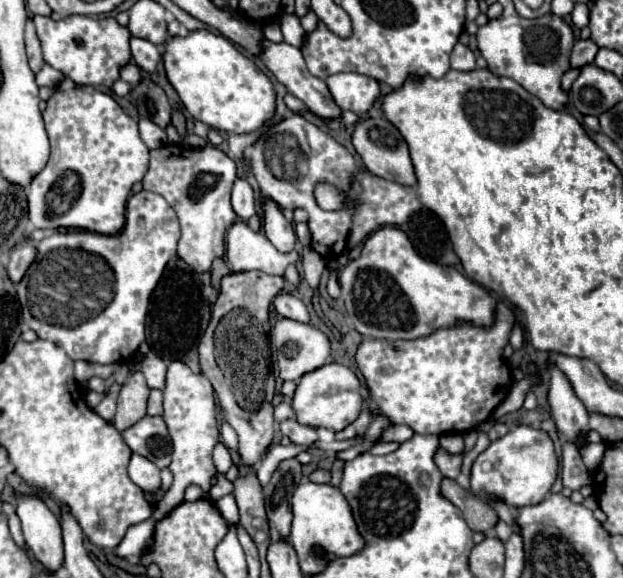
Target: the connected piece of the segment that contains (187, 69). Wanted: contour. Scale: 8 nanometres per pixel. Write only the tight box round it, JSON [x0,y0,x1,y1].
[163,29,275,135]

